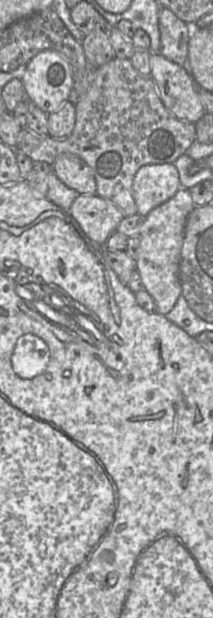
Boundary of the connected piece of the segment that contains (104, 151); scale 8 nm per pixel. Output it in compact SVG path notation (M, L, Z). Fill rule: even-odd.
M114 58L98 67L94 80L87 92L76 99L76 122L72 133L66 138L53 138L23 128L19 133L16 150L23 152L33 162L43 161L53 164L62 154L73 154L83 160L93 171L96 194L117 206L124 217L137 214L132 184L138 169L148 164L174 163L185 154L196 141L195 124L176 118L164 106L155 82L151 77L142 76L132 65L130 59Z

